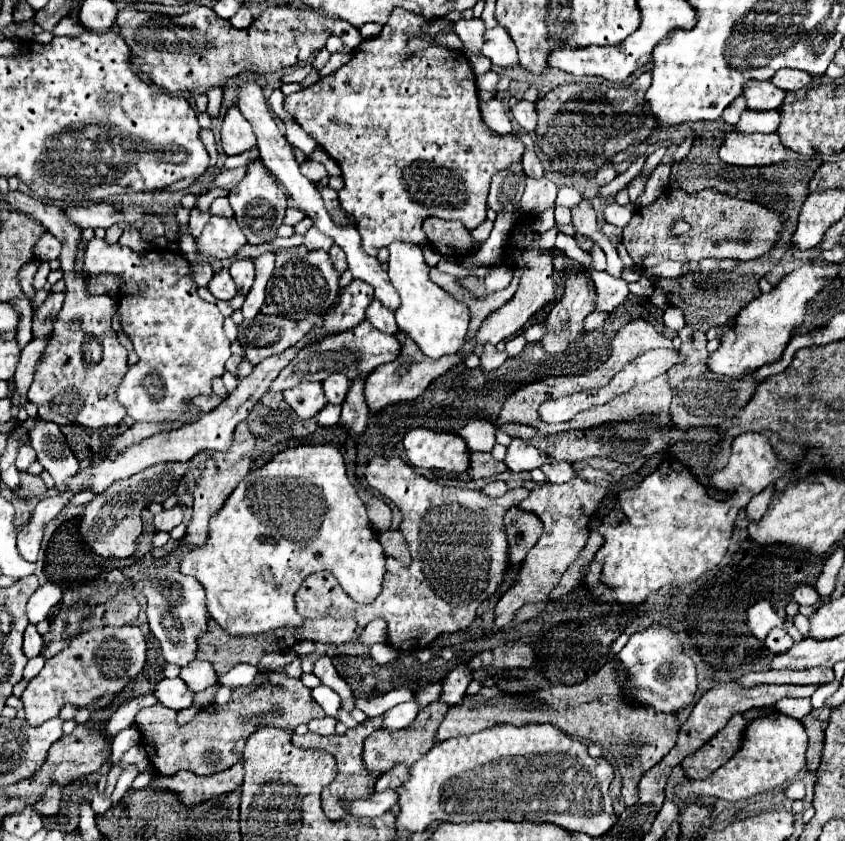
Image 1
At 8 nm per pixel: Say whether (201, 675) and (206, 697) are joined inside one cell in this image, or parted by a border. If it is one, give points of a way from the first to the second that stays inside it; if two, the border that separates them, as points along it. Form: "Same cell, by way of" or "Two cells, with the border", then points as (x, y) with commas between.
Two cells, with the border (195, 694), (202, 692), (206, 690), (206, 688), (209, 688), (210, 686), (213, 686), (217, 683)

